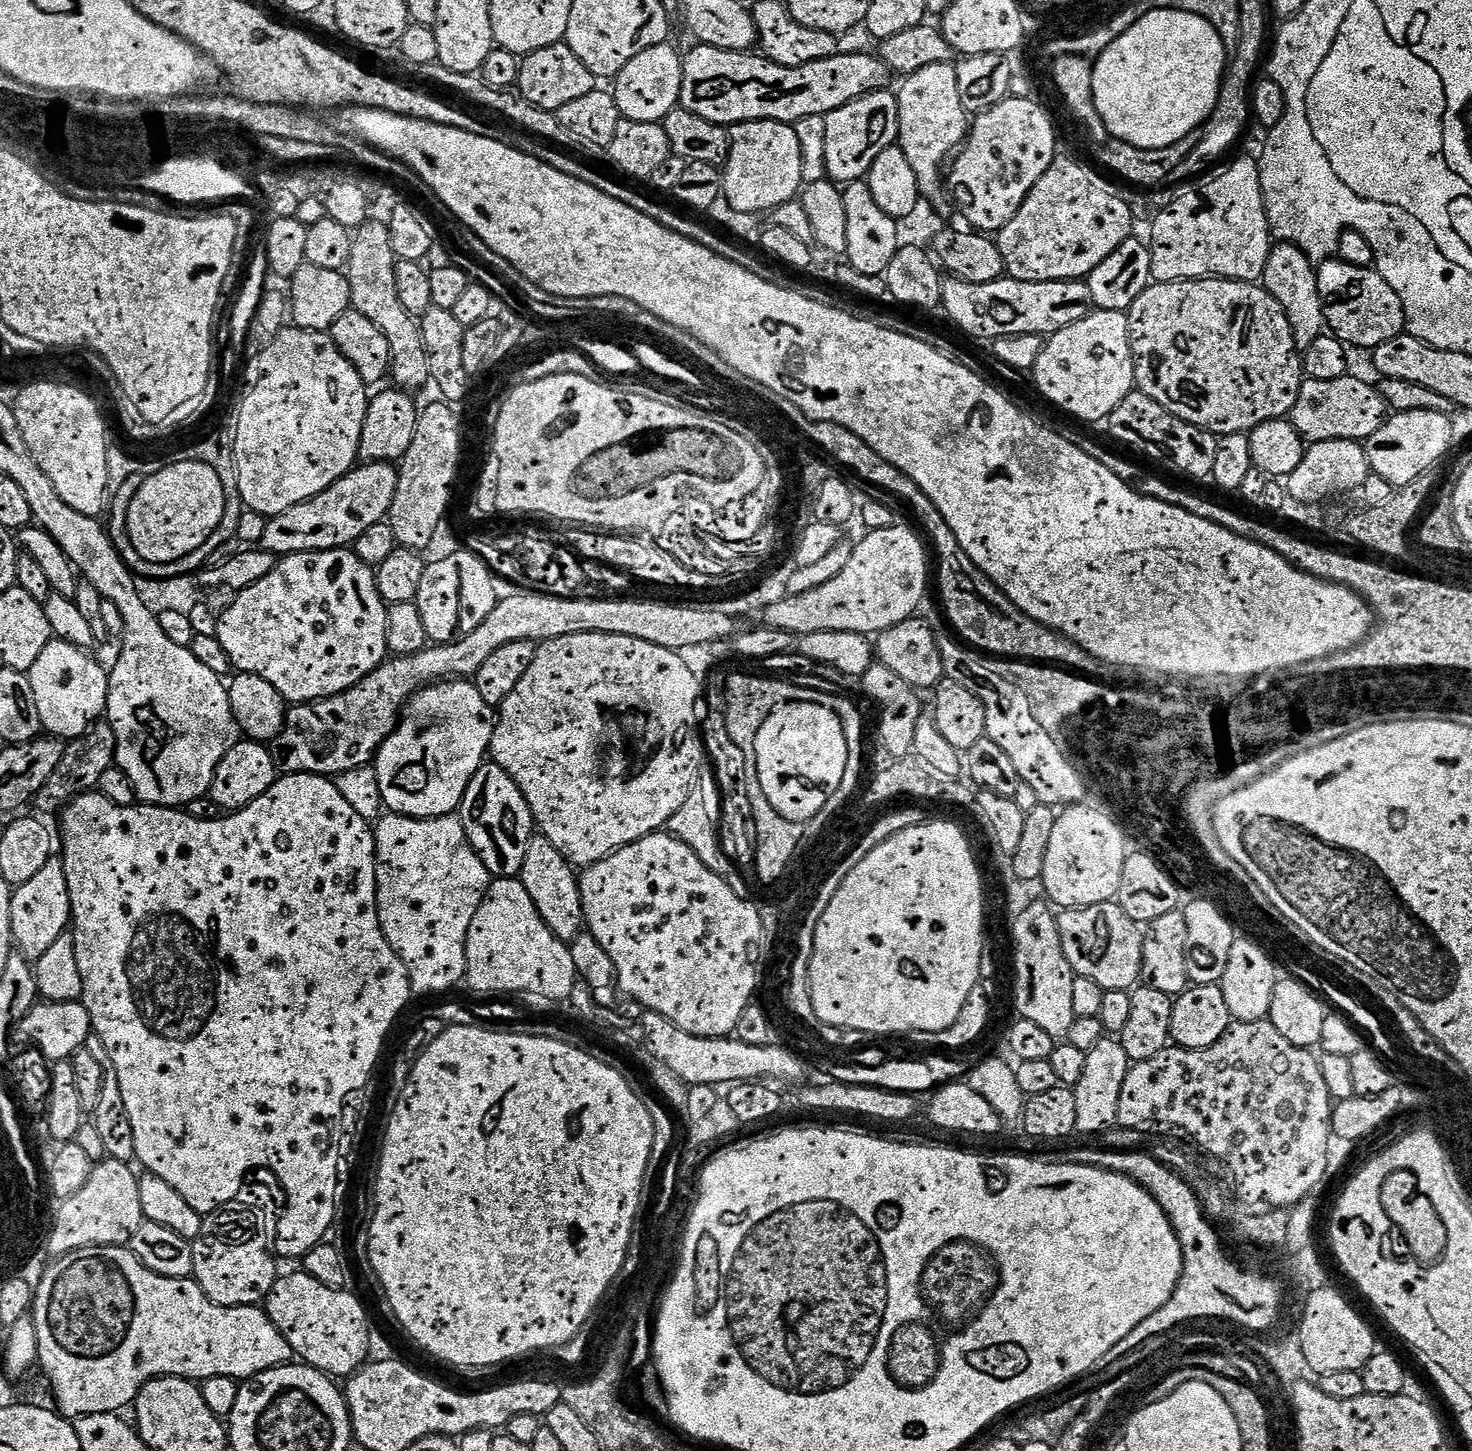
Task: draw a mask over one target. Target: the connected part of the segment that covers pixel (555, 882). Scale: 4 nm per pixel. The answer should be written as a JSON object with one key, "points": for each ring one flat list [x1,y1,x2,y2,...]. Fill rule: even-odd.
{"points":[[543,836,533,837,526,852,526,862,520,875,530,898,538,908,548,929,561,941,570,944,584,930,584,906,582,904,579,875,567,856,561,854,553,843]]}

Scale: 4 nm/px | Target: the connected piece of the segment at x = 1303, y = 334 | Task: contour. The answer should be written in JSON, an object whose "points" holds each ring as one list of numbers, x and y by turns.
{"points":[[1276,242,1273,243,1272,253,1262,277,1263,287,1267,288,1271,296,1275,298,1278,306,1282,306,1290,322,1290,330,1296,339,1297,349,1300,350,1311,346,1326,332,1324,303,1320,297,1317,271,1317,265,1298,245,1291,242]]}

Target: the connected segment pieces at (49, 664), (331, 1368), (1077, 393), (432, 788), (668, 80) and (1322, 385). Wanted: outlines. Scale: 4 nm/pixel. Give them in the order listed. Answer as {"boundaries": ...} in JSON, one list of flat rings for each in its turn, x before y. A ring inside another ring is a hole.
{"boundaries":[[[52,639,28,671,42,729,49,737,71,740,86,734,105,715,108,706,108,672,85,649]],[[297,1270,289,1276,277,1275,274,1286,270,1290,266,1301,266,1311,274,1326,290,1342,293,1353,303,1363,318,1369,320,1372,327,1372,333,1378,351,1378,359,1372,365,1364,369,1363,369,1348,371,1346,372,1332,368,1328,368,1312,364,1304,355,1296,351,1290,343,1288,332,1288,324,1285,306,1271]],[[1093,310,1086,318,1058,330,1044,342,1044,350,1034,369,1036,388,1052,404,1080,420,1107,421,1115,410,1136,388,1136,358,1132,355,1132,339,1127,315,1123,312]],[[464,678,441,680,416,693,408,701,399,726,392,731,390,738,386,738,374,761,385,809,397,816,413,816,419,820,453,815,464,801,474,774,486,763,496,729,496,717,493,705,478,694,475,683]],[[665,42,650,46,650,50,642,50,642,54,634,54,634,58,630,58,630,62,626,62,626,66,622,66,614,78,614,95,623,119,659,124,678,107,684,62,681,53,676,53,670,45]],[[1349,374,1342,378,1333,380,1310,380,1305,379,1298,394,1298,402,1294,402,1290,419,1293,426,1298,430,1298,434,1303,436,1308,444,1317,444,1327,440,1355,440,1366,442,1388,419,1390,409,1382,398,1379,387,1375,383,1367,384,1364,380,1359,380,1355,374]]]}

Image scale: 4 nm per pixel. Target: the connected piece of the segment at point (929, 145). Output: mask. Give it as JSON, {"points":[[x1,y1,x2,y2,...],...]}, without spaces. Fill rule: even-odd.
{"points":[[949,62,926,66,915,72,913,76,907,77,903,83,904,85,898,88,898,99,900,101,900,139,898,146,902,150,902,154,906,154,910,166,914,166,914,174,918,178,921,197,940,206,943,205,944,196,946,200,946,176,944,173,946,165,953,153,968,139,970,131,970,113,962,106,962,94,958,90,956,64]]}

